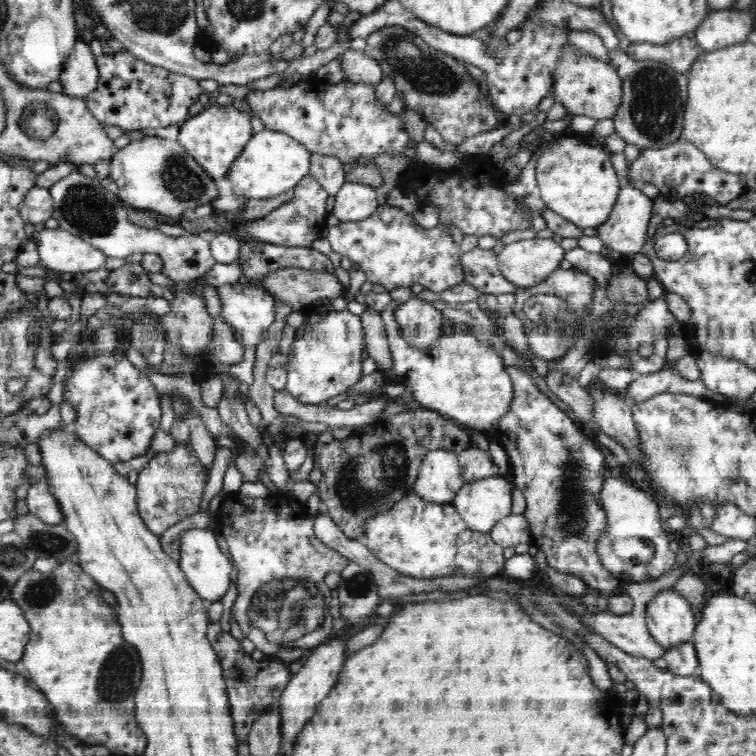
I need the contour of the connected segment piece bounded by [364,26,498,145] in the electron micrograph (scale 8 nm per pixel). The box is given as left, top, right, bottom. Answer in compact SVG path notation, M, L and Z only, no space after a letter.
M384 26L368 36L365 53L380 63L382 76L390 77L394 87L403 94L405 108L420 112L427 122L430 122L446 142L458 145L466 138L482 134L498 127L495 108L492 108L478 81L471 77L464 62L451 54L446 54L437 48L432 48L425 40L410 33L402 26Z

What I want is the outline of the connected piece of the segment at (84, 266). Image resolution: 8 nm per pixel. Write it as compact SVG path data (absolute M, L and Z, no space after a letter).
M39 228L37 252L43 266L56 274L86 273L105 267L107 255L83 238L61 229Z

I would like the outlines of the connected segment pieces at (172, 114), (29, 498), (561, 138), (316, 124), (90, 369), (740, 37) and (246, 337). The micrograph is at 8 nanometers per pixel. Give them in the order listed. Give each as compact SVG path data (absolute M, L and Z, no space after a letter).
M128 50L100 55L95 61L100 69L100 80L95 90L84 99L103 127L119 126L124 131L145 130L152 133L156 128L181 125L189 118L188 108L203 92L197 79L148 64Z
M32 482L25 500L28 504L29 514L37 516L46 524L57 525L63 521L64 512L45 482Z
M573 133L556 135L551 149L538 157L535 172L544 204L580 229L596 229L606 223L621 189L609 150L582 143Z
M342 80L339 83L328 83L323 91L304 91L298 85L290 90L284 90L284 87L278 85L274 90L266 90L258 100L256 100L256 92L252 92L246 104L252 115L262 120L266 129L288 134L300 144L306 145L312 153L335 156L344 166L355 164L360 159L373 159L380 152L402 154L409 151L406 148L406 145L410 144L410 136L404 127L406 121L402 116L392 114L386 105L378 101L374 85Z
M124 356L112 368L104 368L106 360L92 358L78 362L68 378L68 402L74 404L78 418L74 431L79 442L96 451L111 463L132 460L146 454L154 434L160 428L162 410L159 392L146 375L135 368Z
M711 10L693 36L704 51L713 51L746 42L752 28L754 20L748 10Z
M226 283L218 287L218 297L222 303L222 315L227 323L234 328L235 340L242 344L256 346L267 337L268 327L275 322L276 302L274 297L262 289L250 285Z

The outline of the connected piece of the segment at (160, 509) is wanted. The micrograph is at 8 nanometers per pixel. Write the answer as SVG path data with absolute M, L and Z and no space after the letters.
M176 441L176 448L168 454L158 454L148 462L138 475L137 510L146 527L154 535L162 535L168 527L197 514L200 511L202 492L208 480L210 470L206 470L190 446L182 446Z

